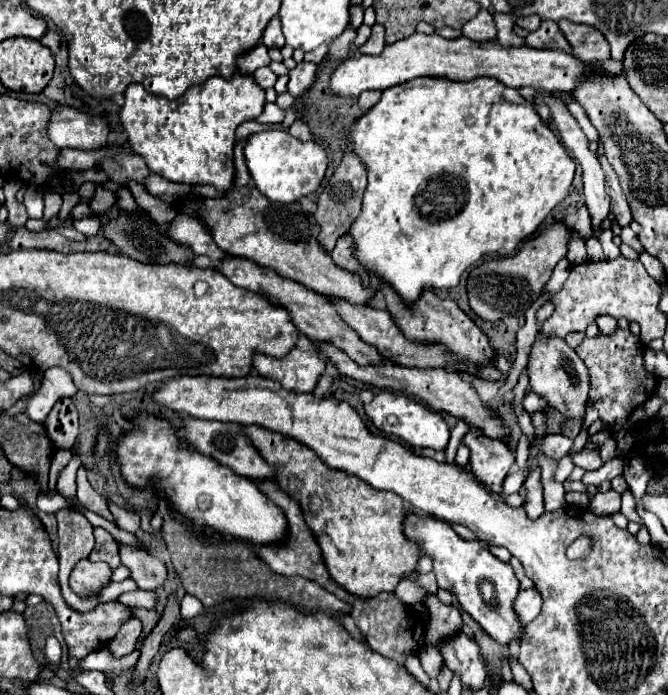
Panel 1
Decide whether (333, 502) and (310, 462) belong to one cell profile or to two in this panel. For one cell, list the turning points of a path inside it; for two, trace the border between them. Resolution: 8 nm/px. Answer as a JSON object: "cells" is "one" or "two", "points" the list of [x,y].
{"cells":"one","points":[[322,481]]}

